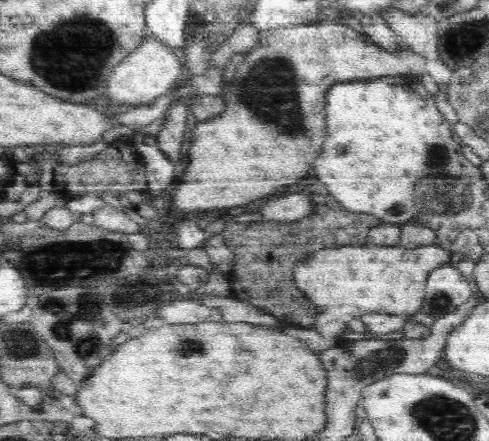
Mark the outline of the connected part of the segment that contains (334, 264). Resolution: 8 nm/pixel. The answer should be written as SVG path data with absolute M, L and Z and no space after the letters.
M368 243L358 248L332 248L324 252L314 252L312 256L308 256L308 260L304 258L300 264L296 264L296 268L293 268L293 282L300 288L309 303L316 307L317 315L313 328L326 338L334 338L346 330L348 322L358 320L360 314L377 312L407 315L420 311L430 271L451 264L453 254L452 250L440 248L437 244L404 248L400 244L384 246Z

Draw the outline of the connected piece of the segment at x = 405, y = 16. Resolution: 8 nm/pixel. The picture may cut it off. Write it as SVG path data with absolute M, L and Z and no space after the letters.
M397 9L382 11L380 15L394 31L400 46L420 56L430 56L430 52L436 54L439 48L439 28L434 18L421 12L412 15Z

